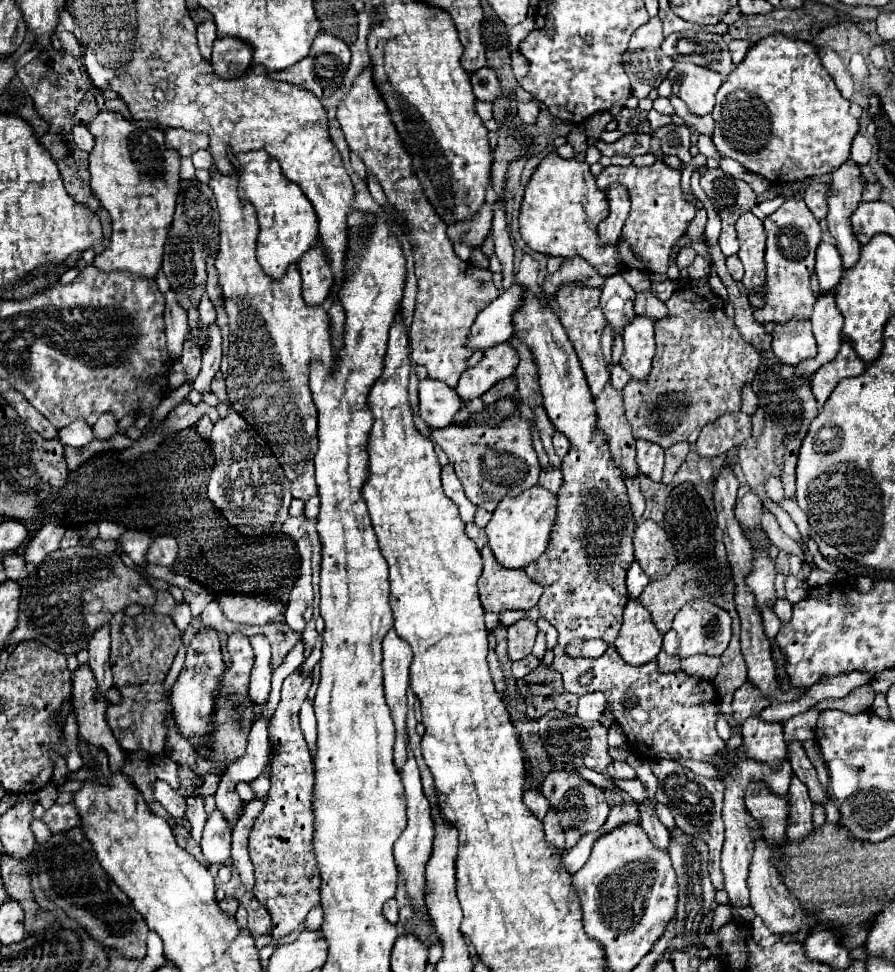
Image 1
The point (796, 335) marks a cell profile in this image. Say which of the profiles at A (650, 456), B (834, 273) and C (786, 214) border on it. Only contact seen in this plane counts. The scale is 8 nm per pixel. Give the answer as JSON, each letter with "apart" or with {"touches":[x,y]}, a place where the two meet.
{"A":"apart","B":"apart","C":{"touches":[793,319]}}

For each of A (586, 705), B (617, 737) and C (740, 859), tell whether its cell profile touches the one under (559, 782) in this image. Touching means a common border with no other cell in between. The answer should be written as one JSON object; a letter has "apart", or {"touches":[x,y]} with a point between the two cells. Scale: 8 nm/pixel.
{"A":"apart","B":"apart","C":"apart"}

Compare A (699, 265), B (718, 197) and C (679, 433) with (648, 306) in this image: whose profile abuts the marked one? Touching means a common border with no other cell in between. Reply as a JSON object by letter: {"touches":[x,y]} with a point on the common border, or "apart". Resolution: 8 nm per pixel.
{"A":"apart","B":"apart","C":{"touches":[665,317]}}

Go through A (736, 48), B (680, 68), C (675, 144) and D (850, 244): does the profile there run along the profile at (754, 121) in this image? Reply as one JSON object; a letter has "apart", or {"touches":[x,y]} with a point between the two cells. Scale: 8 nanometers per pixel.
{"A":{"touches":[745,55]},"B":{"touches":[716,94]},"C":"apart","D":{"touches":[839,165]}}

